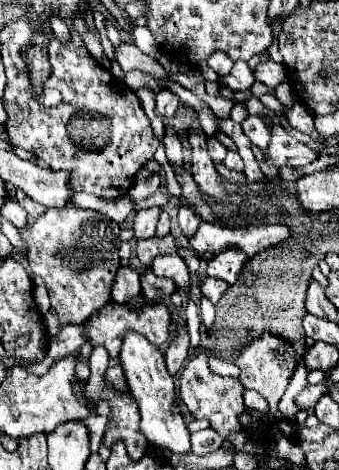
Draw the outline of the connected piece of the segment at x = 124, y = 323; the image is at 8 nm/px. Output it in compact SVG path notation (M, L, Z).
M107 303L101 311L97 311L95 315L91 315L91 319L85 321L87 327L87 335L93 347L103 345L109 351L109 383L117 383L117 387L127 387L125 377L121 375L121 367L117 367L117 351L121 347L121 337L125 331L133 329L141 335L145 335L153 345L163 345L169 339L169 325L171 325L171 315L169 309L163 303L155 303L155 305L145 305L141 309L129 309L127 305L119 305L119 303Z

